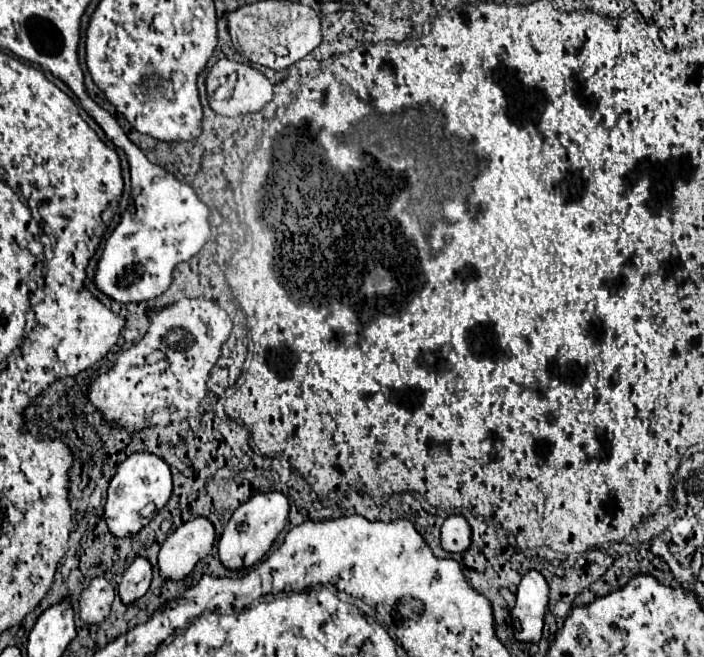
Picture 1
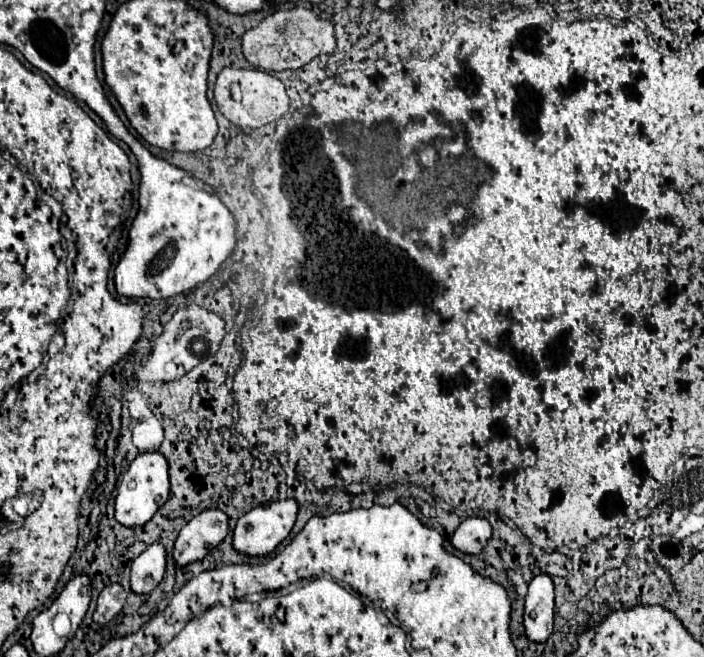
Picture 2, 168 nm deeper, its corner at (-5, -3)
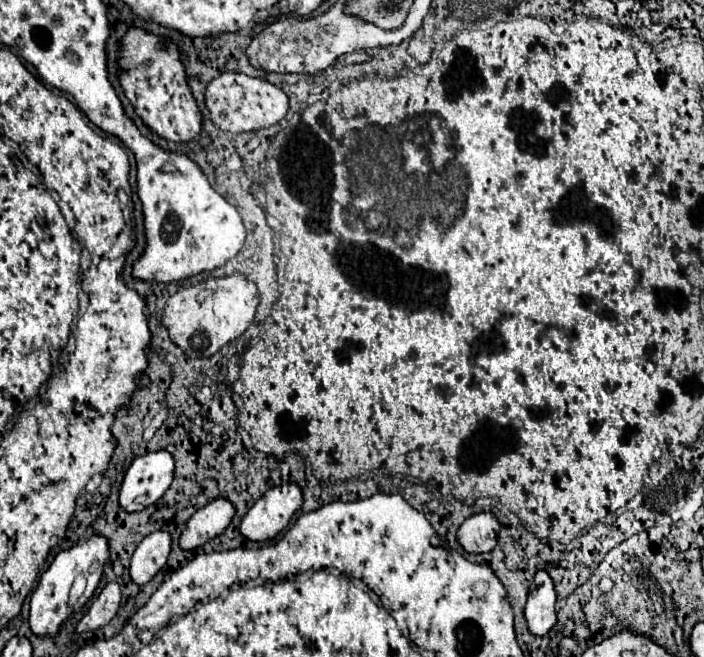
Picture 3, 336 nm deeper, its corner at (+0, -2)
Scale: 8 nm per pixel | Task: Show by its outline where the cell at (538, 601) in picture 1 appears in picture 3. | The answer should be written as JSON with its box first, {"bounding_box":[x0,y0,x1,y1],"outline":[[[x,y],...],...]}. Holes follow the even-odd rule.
{"bounding_box":[525,571,557,635],"outline":[[[537,571],[531,587],[529,597],[525,605],[525,617],[529,631],[533,635],[547,635],[551,627],[557,623],[557,611],[555,611],[557,595],[553,587],[553,579],[547,575],[547,571]]]}

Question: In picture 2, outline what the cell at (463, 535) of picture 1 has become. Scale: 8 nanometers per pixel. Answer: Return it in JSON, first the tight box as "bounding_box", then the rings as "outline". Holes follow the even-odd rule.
{"bounding_box":[450,518,492,554],"outline":[[[466,518],[454,536],[450,538],[452,546],[464,554],[480,554],[482,548],[486,546],[488,538],[492,534],[492,528],[488,520],[484,518]]]}

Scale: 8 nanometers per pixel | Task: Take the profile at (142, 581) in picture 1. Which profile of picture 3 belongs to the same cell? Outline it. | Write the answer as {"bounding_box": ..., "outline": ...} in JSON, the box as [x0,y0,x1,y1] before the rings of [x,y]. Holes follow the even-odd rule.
{"bounding_box":[131,531,171,585],"outline":[[[155,531],[147,535],[135,549],[131,559],[131,579],[137,585],[149,583],[159,569],[167,563],[171,551],[171,535],[167,531]]]}

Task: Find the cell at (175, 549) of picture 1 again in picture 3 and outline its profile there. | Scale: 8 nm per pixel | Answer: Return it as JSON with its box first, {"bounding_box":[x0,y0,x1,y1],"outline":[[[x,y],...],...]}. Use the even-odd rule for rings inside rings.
{"bounding_box":[179,497,235,551],"outline":[[[223,497],[213,499],[211,503],[207,503],[205,507],[201,507],[187,523],[187,529],[183,531],[179,545],[185,551],[197,549],[203,543],[207,543],[209,539],[221,535],[227,525],[231,523],[235,515],[235,505]]]}

